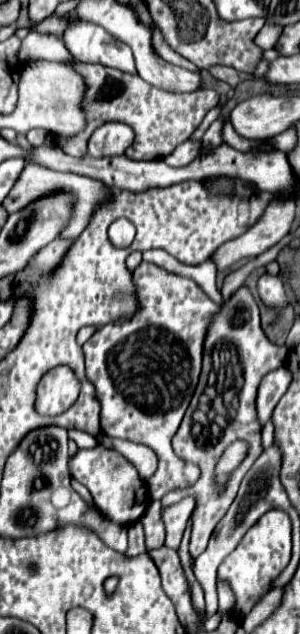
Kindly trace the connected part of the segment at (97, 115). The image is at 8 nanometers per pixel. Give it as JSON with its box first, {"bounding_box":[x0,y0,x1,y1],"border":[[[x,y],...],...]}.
{"bounding_box":[63,61,219,161],"border":[[[81,61],[67,63],[67,65],[77,69],[87,83],[87,91],[85,91],[85,99],[83,99],[83,109],[89,117],[87,129],[69,137],[63,143],[63,151],[73,157],[87,155],[87,141],[97,127],[101,127],[103,123],[109,123],[109,121],[119,121],[119,123],[129,125],[135,131],[135,143],[127,151],[127,157],[131,157],[135,161],[163,159],[163,157],[171,155],[177,145],[187,141],[191,137],[191,133],[201,125],[207,111],[219,103],[219,97],[213,89],[175,95],[175,93],[167,93],[157,87],[151,87],[147,81],[139,79],[139,75],[127,75],[123,71],[111,71],[109,67],[89,65],[89,63],[81,63]]]}

